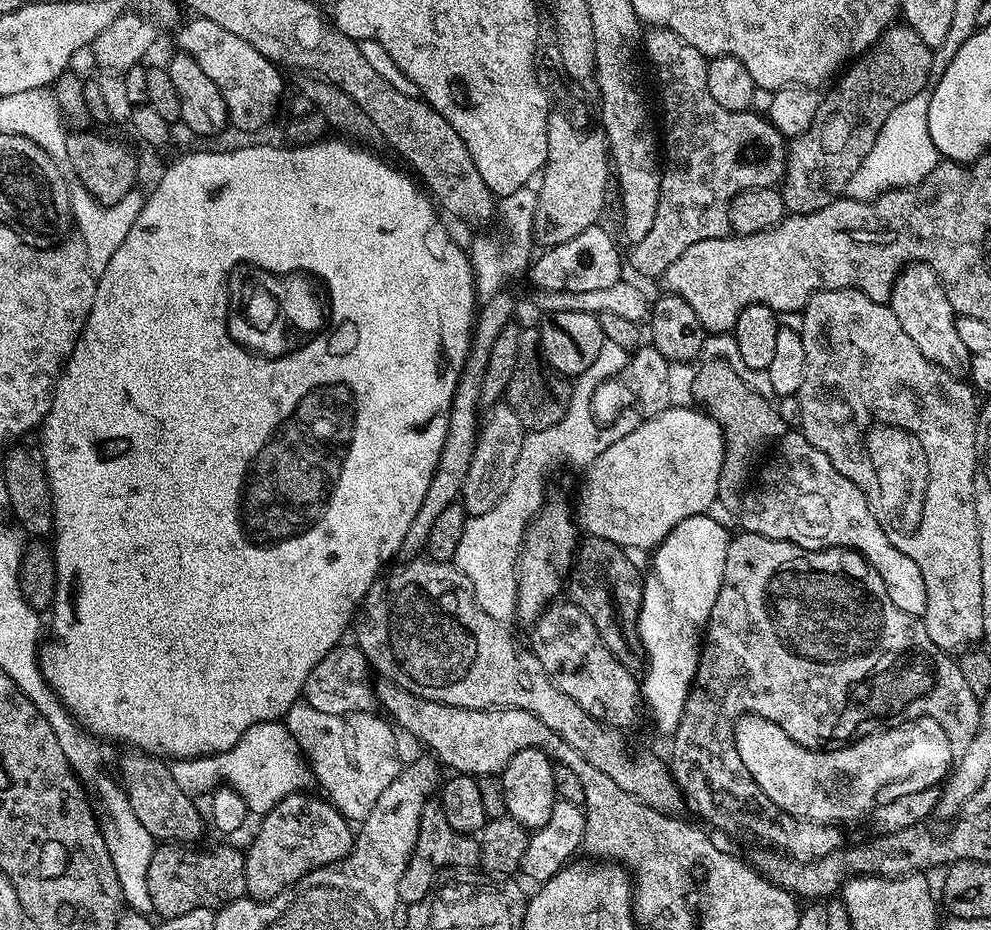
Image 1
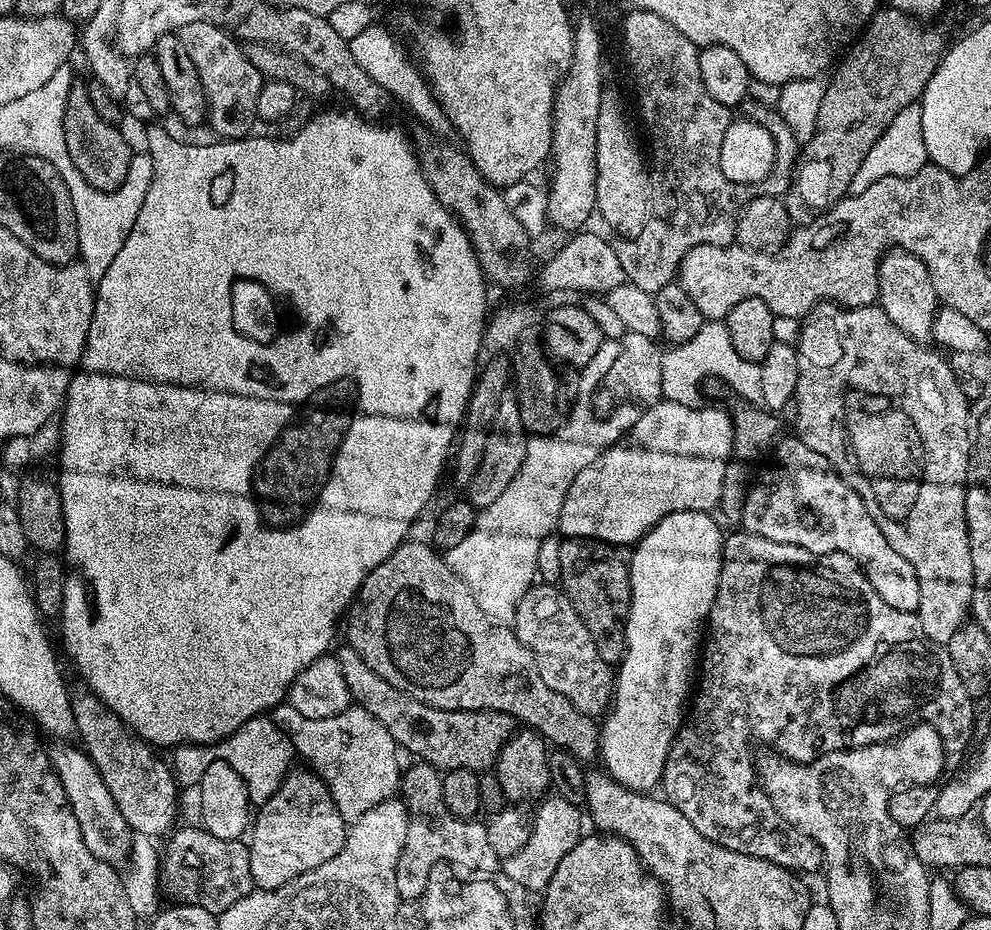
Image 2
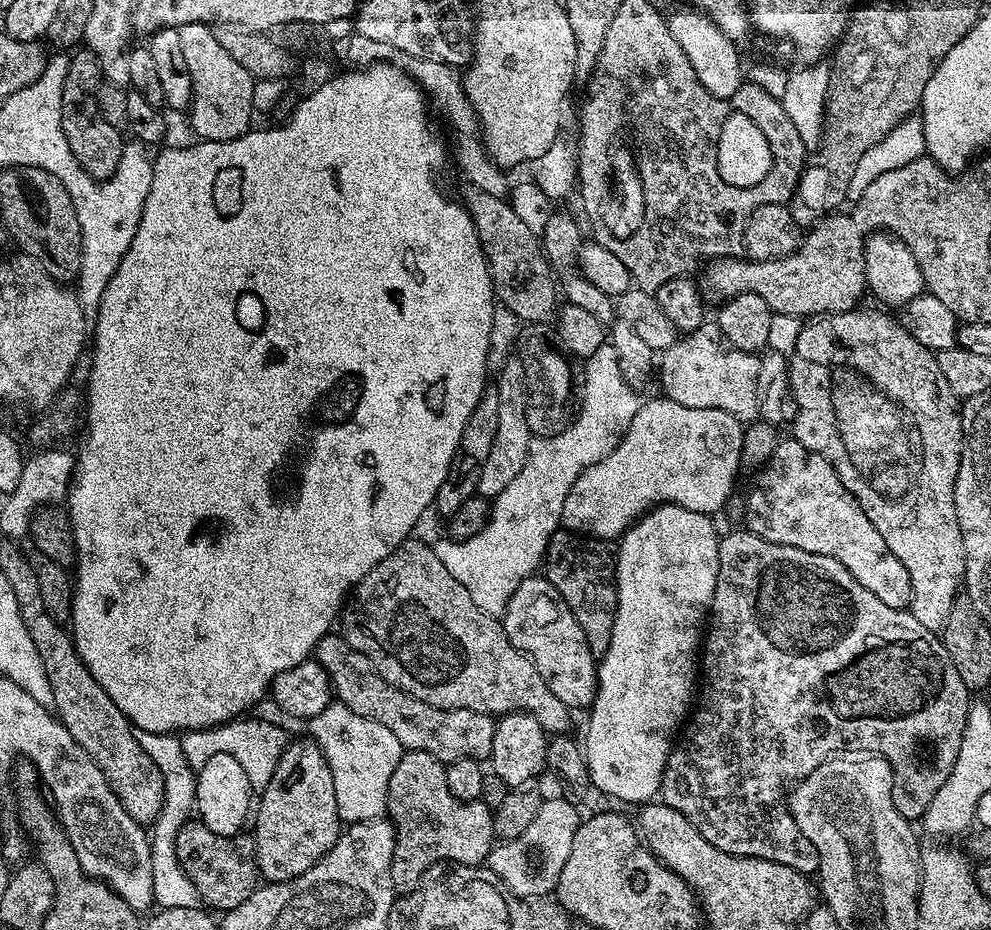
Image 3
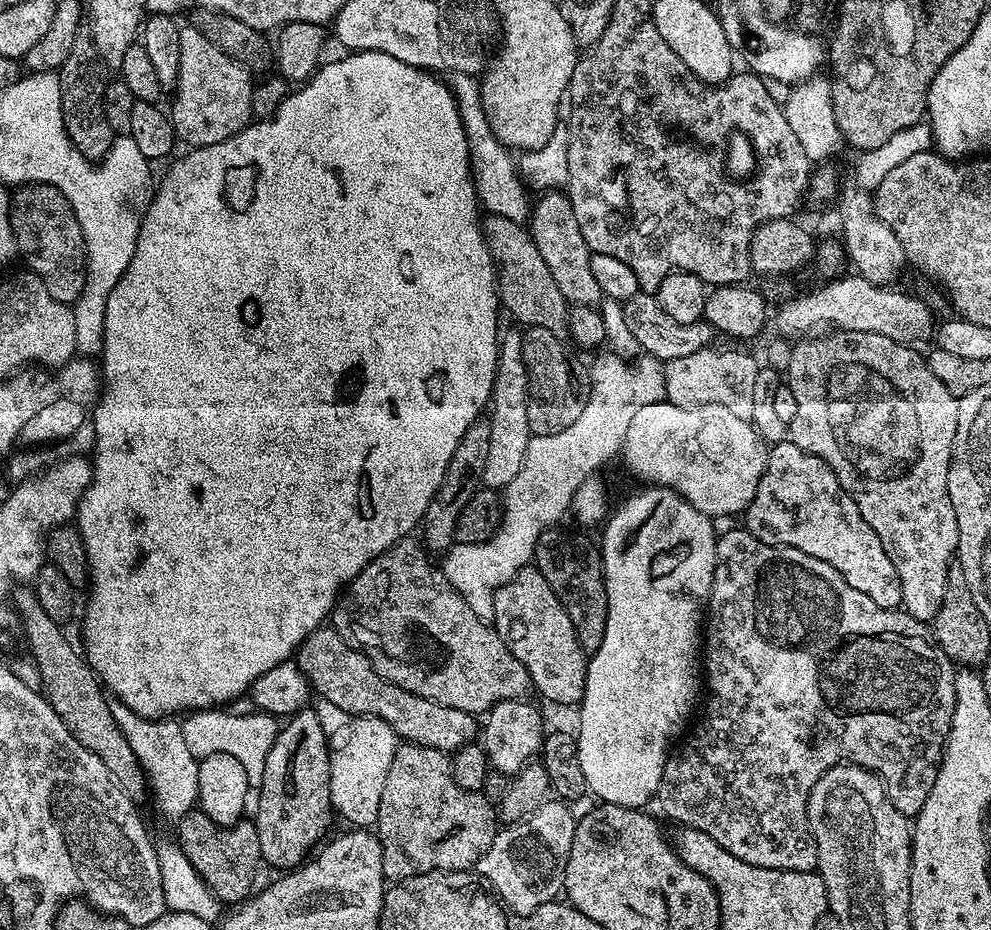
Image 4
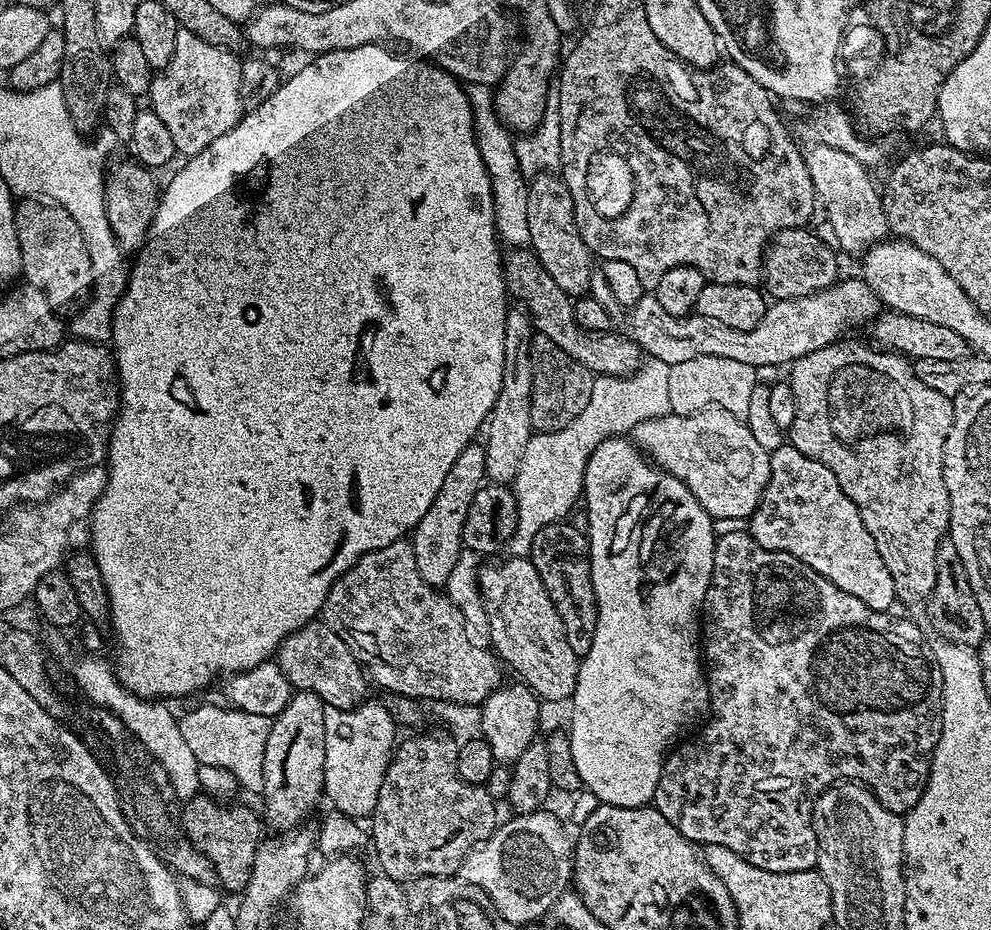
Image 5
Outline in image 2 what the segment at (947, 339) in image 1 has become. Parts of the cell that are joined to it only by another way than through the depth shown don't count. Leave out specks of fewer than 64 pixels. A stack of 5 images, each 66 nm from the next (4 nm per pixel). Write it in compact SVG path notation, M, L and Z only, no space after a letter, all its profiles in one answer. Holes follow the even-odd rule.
M903 250L889 251L880 259L878 270L878 306L894 322L894 326L906 333L910 338L921 342L932 340L932 327L938 311L934 282L930 282L928 268L914 254ZM900 276L908 276L904 280L904 288L900 285ZM905 292L908 296L900 296Z

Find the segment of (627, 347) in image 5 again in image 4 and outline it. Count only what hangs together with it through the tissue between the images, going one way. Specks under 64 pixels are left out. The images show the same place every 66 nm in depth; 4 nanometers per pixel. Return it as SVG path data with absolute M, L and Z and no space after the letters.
M491 214L483 217L482 227L484 241L496 266L496 286L503 311L507 315L509 312L517 320L513 320L517 325L550 330L554 335L563 337L568 332L570 305L554 283L542 254L538 254L531 231L523 223Z

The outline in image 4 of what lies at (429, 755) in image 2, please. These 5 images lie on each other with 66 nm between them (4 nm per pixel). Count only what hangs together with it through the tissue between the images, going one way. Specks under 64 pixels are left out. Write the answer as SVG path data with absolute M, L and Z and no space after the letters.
M321 626L312 631L296 649L294 663L300 667L302 674L308 679L311 691L326 702L334 702L338 710L346 710L355 716L373 716L382 718L390 730L401 741L418 746L430 746L434 750L442 750L449 754L458 751L462 746L473 743L478 736L478 720L471 712L454 710L450 706L442 706L438 702L430 702L418 694L410 694L410 690L402 690L402 686L394 686L376 673L374 666L361 652L354 650L337 634L331 626Z

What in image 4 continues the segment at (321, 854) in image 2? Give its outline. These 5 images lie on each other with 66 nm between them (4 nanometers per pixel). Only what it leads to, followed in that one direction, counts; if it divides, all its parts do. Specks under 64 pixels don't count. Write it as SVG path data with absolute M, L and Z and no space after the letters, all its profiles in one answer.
M311 707L303 708L301 712L287 717L285 724L288 725L285 728L283 725L277 731L274 746L270 746L270 754L266 756L266 770L258 786L260 797L256 800L254 823L258 830L261 861L267 867L269 864L272 868L291 870L305 863L317 845L329 835L328 827L334 821L334 809L330 798L330 754L326 734L318 722L318 714Z

